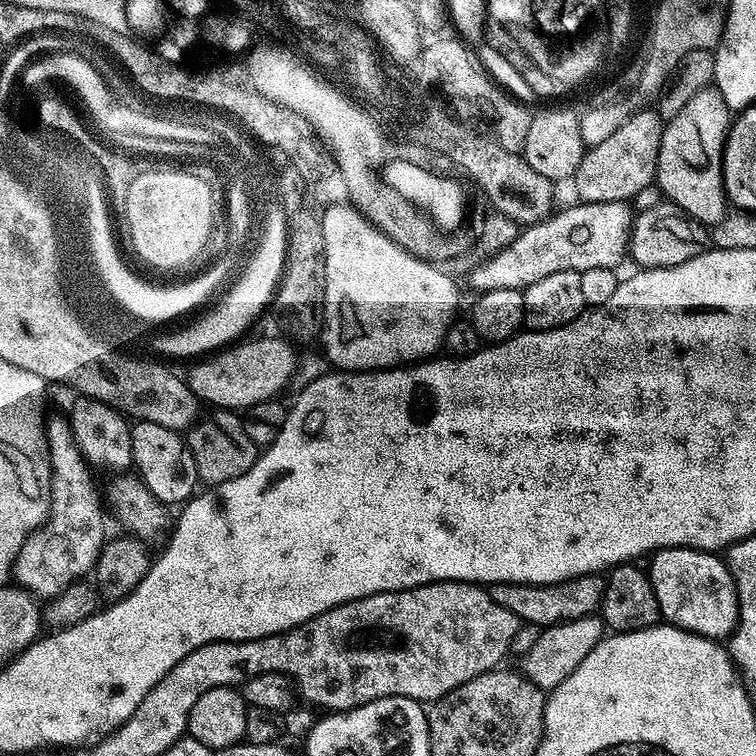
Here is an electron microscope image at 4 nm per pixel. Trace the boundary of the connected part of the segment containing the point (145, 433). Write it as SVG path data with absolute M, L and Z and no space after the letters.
M136 420L132 424L130 442L135 471L154 498L169 506L180 506L192 499L197 491L198 477L187 439L179 431L167 429L155 422Z

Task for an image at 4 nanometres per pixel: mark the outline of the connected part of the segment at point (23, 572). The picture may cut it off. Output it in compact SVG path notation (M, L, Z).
M63 415L47 417L44 425L44 442L46 445L46 467L52 472L52 480L46 486L46 515L43 524L37 527L34 536L21 544L20 554L14 560L15 583L32 593L33 597L51 598L59 596L70 585L83 581L84 576L93 571L100 551L104 549L104 512L102 492L96 489L96 480L92 477L93 465L88 463L74 436L72 425Z

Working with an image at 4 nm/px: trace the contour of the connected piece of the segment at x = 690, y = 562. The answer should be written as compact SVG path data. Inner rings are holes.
M662 548L659 552L651 553L651 560L650 575L654 594L658 598L660 615L667 623L683 628L685 632L692 632L696 636L704 636L708 640L717 642L732 635L738 618L736 583L732 581L728 566L719 555L700 552L696 548Z

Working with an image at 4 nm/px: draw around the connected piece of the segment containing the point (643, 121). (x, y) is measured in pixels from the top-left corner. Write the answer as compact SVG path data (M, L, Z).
M656 110L629 115L603 142L587 149L574 177L576 192L585 204L594 202L635 201L638 190L650 186L656 179L658 150L662 146L665 121Z

